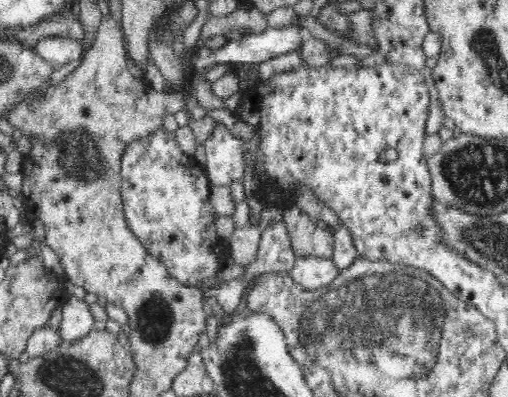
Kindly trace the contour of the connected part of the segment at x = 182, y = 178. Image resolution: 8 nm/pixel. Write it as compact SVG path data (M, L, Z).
M161 126L159 129L155 130L153 134L146 135L145 138L136 139L135 141L129 143L126 150L123 152L122 158L120 159L120 176L121 176L121 199L123 202L123 211L126 218L126 223L129 229L136 235L141 244L145 246L148 253L159 258L159 261L169 270L169 273L184 286L197 286L199 289L202 287L201 279L211 278L213 279L219 271L221 271L221 249L219 249L219 236L215 228L215 219L218 216L214 207L210 202L210 186L211 183L206 177L204 168L201 167L199 162L195 157L191 155L186 155L183 150L177 144L175 140L174 132L169 132Z

